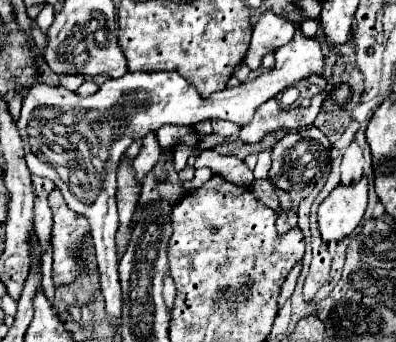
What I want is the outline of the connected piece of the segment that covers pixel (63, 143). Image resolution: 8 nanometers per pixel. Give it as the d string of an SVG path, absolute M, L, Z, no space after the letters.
M295 22L295 36L289 44L277 48L273 70L243 82L237 88L215 92L207 100L201 98L197 90L177 72L127 72L121 78L109 78L89 98L81 98L71 90L61 86L51 88L41 82L27 90L21 116L17 120L17 128L25 144L25 162L33 174L49 178L55 188L61 190L67 206L89 220L101 272L105 310L113 326L121 316L121 286L117 276L119 260L115 246L115 232L119 226L115 204L115 172L123 152L135 140L161 128L163 124L193 126L201 120L221 118L245 126L253 120L255 110L265 100L293 86L293 82L299 82L311 74L321 74L323 70L325 56L321 52L319 38L307 38L301 32L301 24Z

